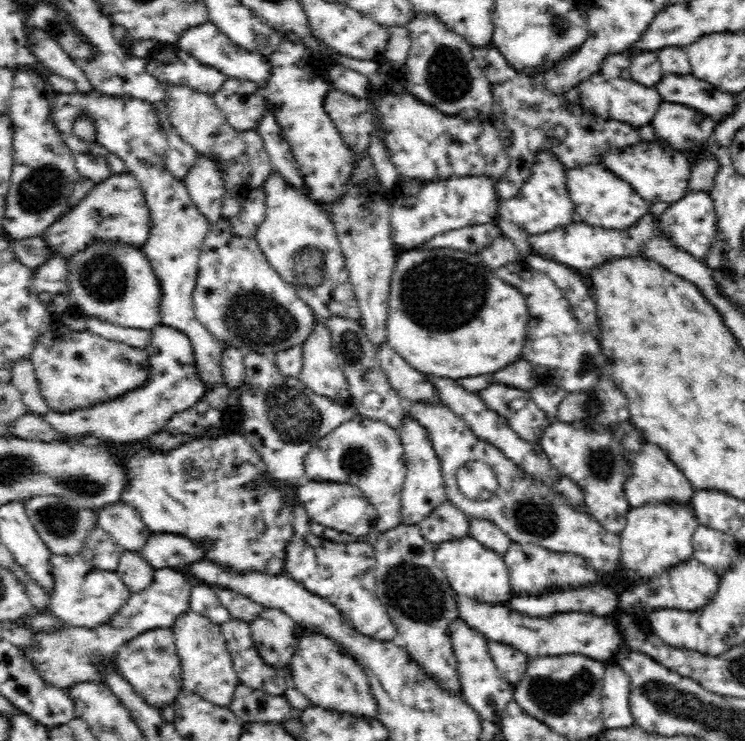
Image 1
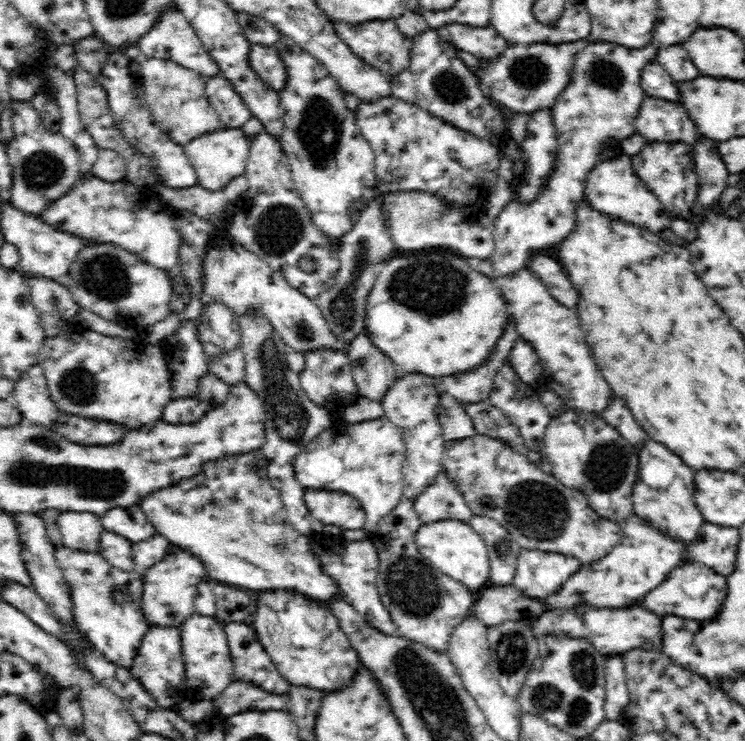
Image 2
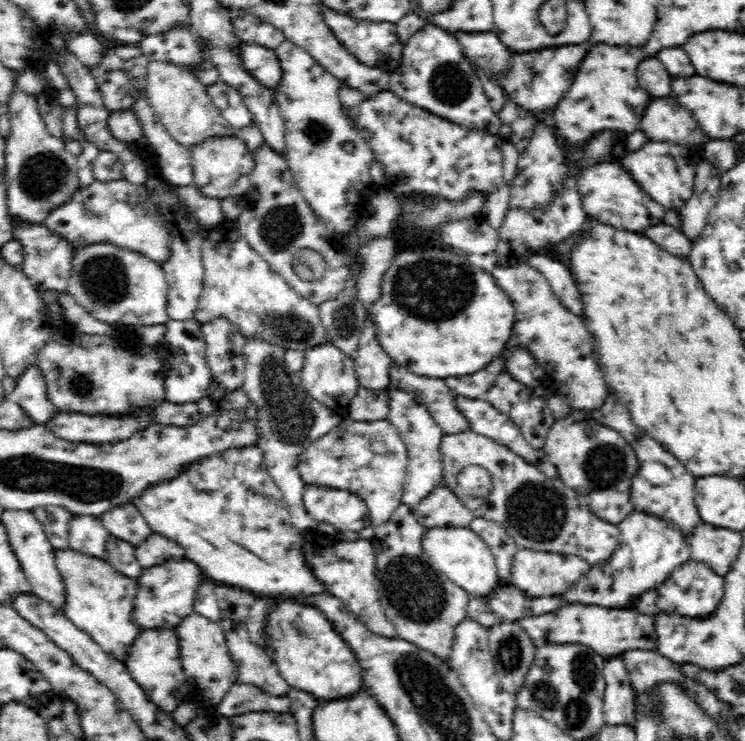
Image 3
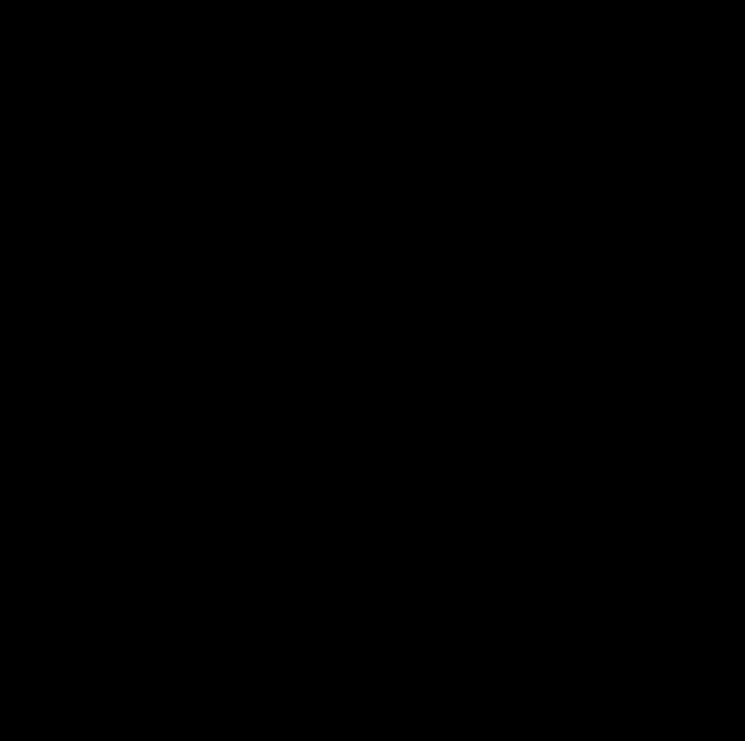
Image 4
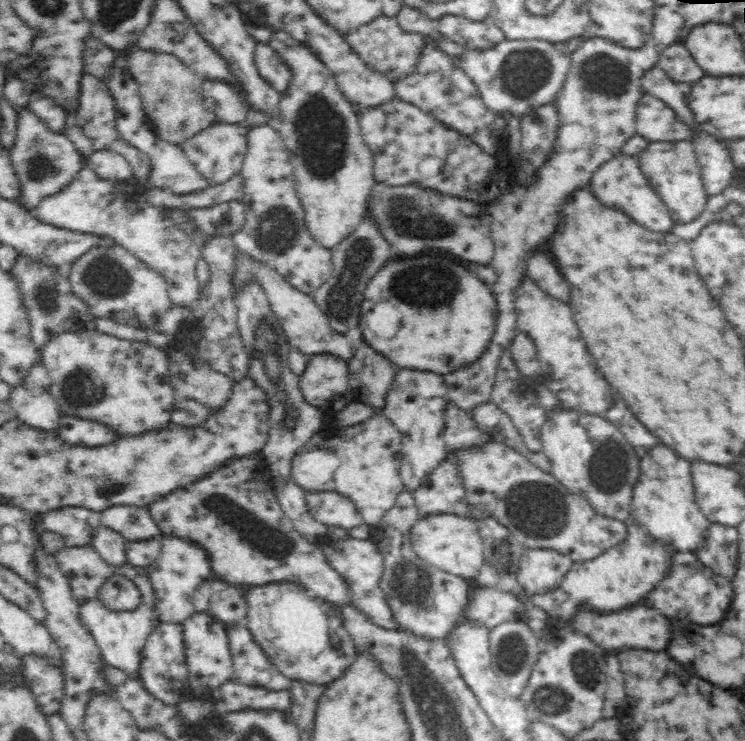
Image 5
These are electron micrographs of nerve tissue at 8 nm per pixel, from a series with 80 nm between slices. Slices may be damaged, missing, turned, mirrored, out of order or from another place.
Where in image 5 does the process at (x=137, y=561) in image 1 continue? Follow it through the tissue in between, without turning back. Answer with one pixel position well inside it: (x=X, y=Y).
(x=112, y=546)

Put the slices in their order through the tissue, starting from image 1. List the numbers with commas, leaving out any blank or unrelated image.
1, 3, 2, 5

